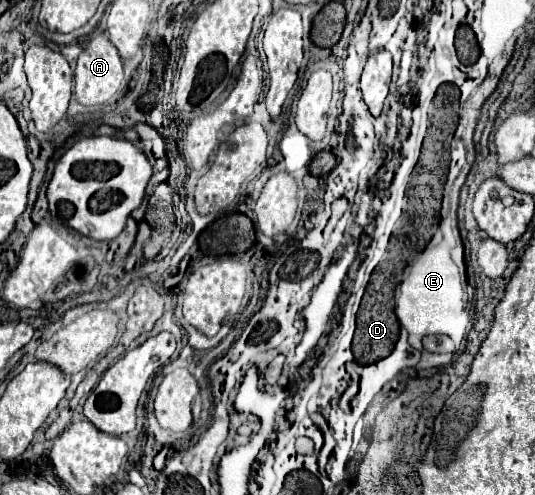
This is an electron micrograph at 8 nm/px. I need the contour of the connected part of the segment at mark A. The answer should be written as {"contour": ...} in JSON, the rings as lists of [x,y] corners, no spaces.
{"contour":[[[104,32],[96,34],[86,42],[82,54],[78,56],[76,70],[74,70],[74,96],[84,106],[104,104],[118,92],[118,88],[122,84],[122,76],[124,76],[122,58],[120,58],[118,50],[112,46],[112,42],[108,40],[108,36]]]}

